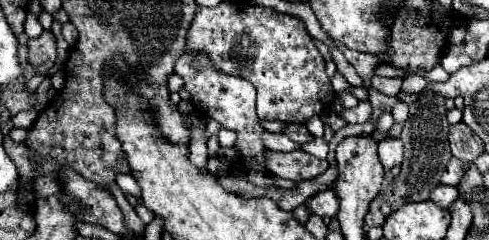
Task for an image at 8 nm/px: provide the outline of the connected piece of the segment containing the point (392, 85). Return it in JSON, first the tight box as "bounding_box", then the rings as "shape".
{"bounding_box":[368,77,402,95],"shape":[[[372,77],[372,79],[370,79],[370,85],[368,85],[368,91],[370,91],[370,89],[376,89],[376,91],[380,91],[380,93],[384,93],[384,95],[398,95],[400,85],[402,85],[402,79]]]}

